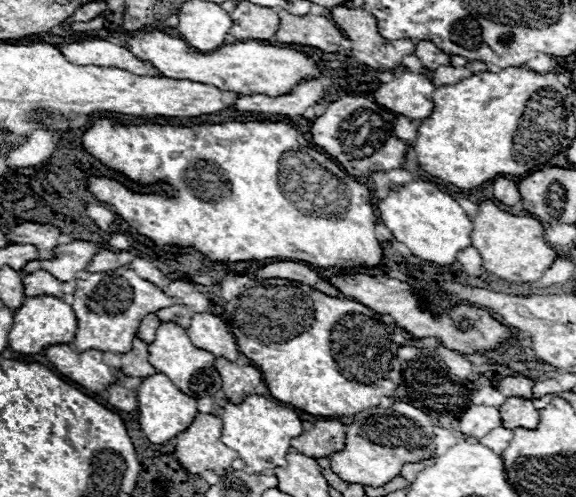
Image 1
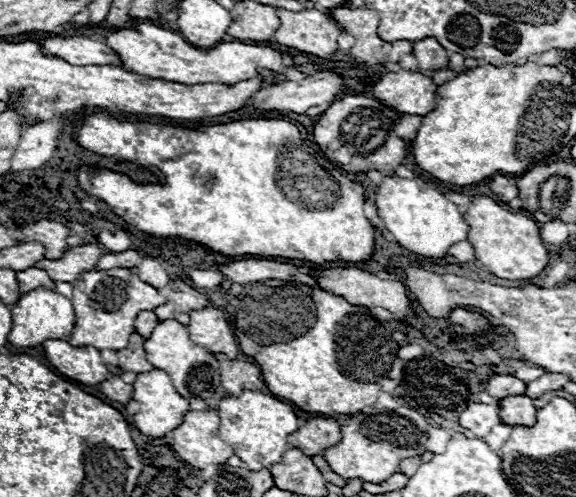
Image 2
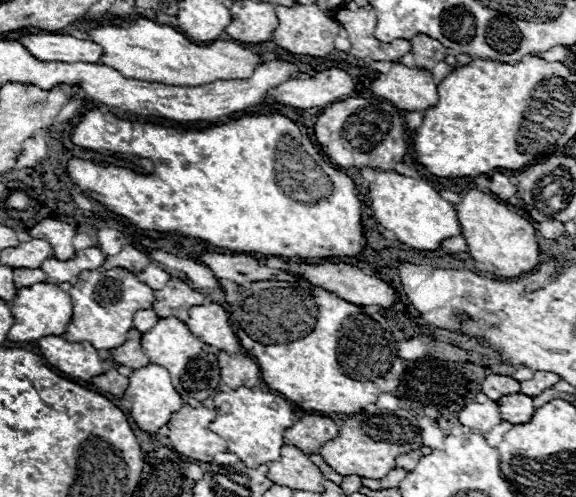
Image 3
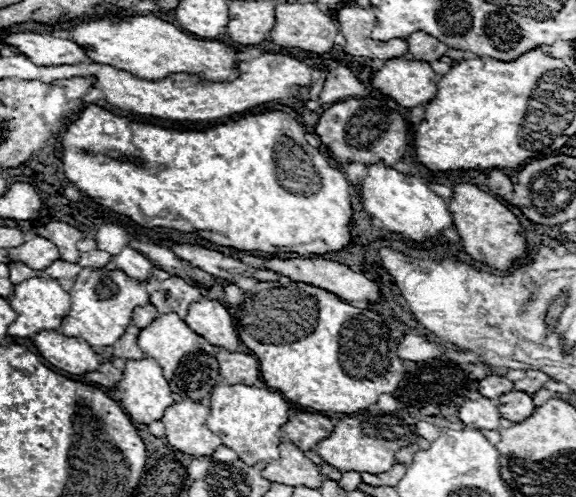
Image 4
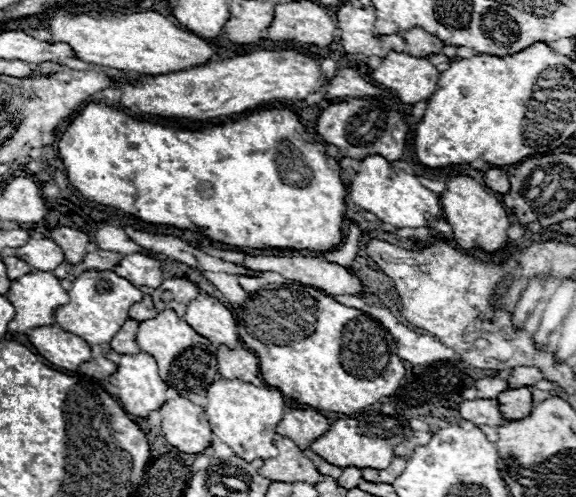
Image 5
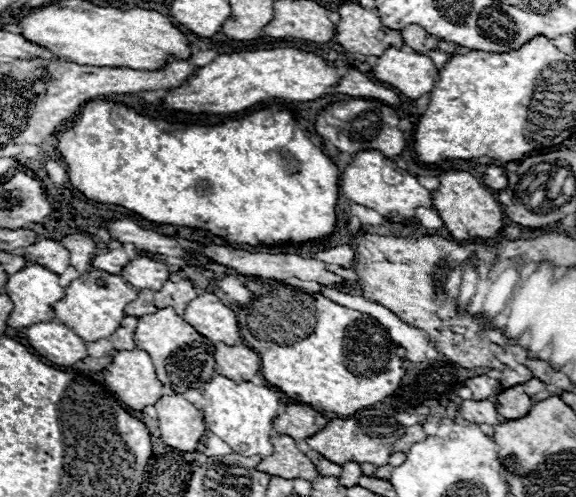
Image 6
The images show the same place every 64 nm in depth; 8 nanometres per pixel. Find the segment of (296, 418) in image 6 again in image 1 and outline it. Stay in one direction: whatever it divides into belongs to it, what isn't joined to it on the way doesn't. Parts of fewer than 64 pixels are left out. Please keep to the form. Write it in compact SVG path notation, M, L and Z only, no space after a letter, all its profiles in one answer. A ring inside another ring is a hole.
M318 420L310 432L302 432L292 440L292 448L310 458L330 456L344 448L346 426L340 420Z

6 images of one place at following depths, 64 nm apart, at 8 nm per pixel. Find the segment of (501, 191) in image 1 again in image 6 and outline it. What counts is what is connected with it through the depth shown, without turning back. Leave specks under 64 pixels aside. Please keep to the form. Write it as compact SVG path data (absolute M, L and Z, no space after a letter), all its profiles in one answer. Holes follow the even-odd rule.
M488 166L486 172L484 172L484 184L490 188L490 190L504 190L508 186L508 178L506 178L506 170L500 168L500 166Z

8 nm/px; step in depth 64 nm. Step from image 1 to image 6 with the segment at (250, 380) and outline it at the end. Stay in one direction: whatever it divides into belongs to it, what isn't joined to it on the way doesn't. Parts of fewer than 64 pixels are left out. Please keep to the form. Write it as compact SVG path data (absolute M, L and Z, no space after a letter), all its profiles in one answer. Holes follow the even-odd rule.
M218 342L216 344L216 352L214 352L214 360L220 366L220 374L222 376L232 376L232 380L252 380L258 372L260 372L260 356L250 350L248 346L228 346Z

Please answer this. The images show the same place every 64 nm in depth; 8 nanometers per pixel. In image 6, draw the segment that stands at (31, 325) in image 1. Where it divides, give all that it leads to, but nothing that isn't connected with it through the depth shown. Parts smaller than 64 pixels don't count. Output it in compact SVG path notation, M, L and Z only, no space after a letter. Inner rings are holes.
M34 262L26 264L22 270L8 276L8 284L6 284L4 292L14 302L14 308L8 316L8 326L12 326L12 328L26 328L30 324L52 320L54 318L52 306L64 296L64 288L58 282L58 274L54 274L52 270L48 270L40 264L34 264Z

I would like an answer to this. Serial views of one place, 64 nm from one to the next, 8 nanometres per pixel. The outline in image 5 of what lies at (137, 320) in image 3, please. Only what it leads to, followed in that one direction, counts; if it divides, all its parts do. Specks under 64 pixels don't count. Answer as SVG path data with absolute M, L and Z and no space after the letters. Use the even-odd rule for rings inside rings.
M144 294L142 300L140 300L140 304L132 304L132 308L128 310L128 314L130 314L130 318L142 322L142 320L148 320L148 318L156 316L158 310L152 304L152 296L150 294Z

